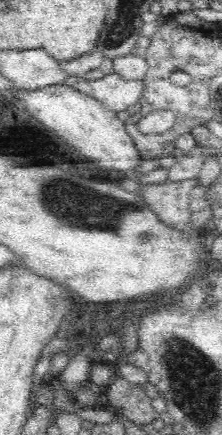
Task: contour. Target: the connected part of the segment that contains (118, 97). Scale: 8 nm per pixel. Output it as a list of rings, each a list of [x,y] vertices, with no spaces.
[[[115,72],[98,80],[69,76],[63,83],[99,100],[108,110],[115,113],[138,103],[145,89],[143,78],[122,78]]]

